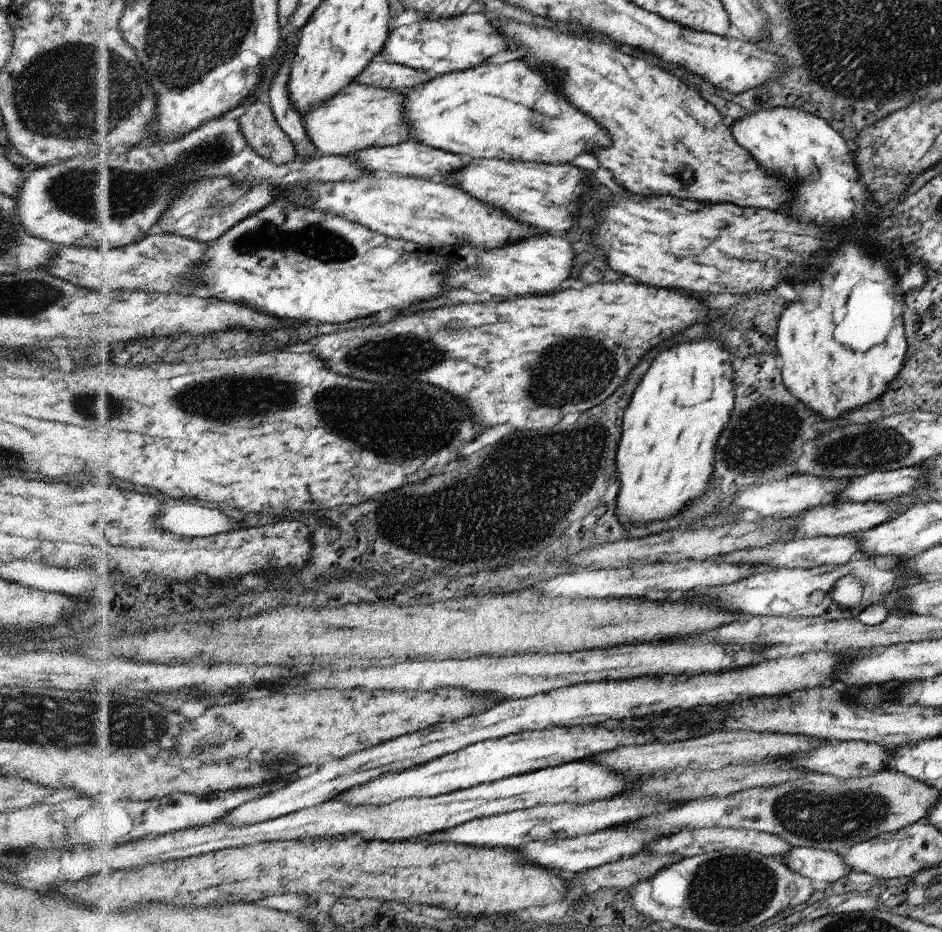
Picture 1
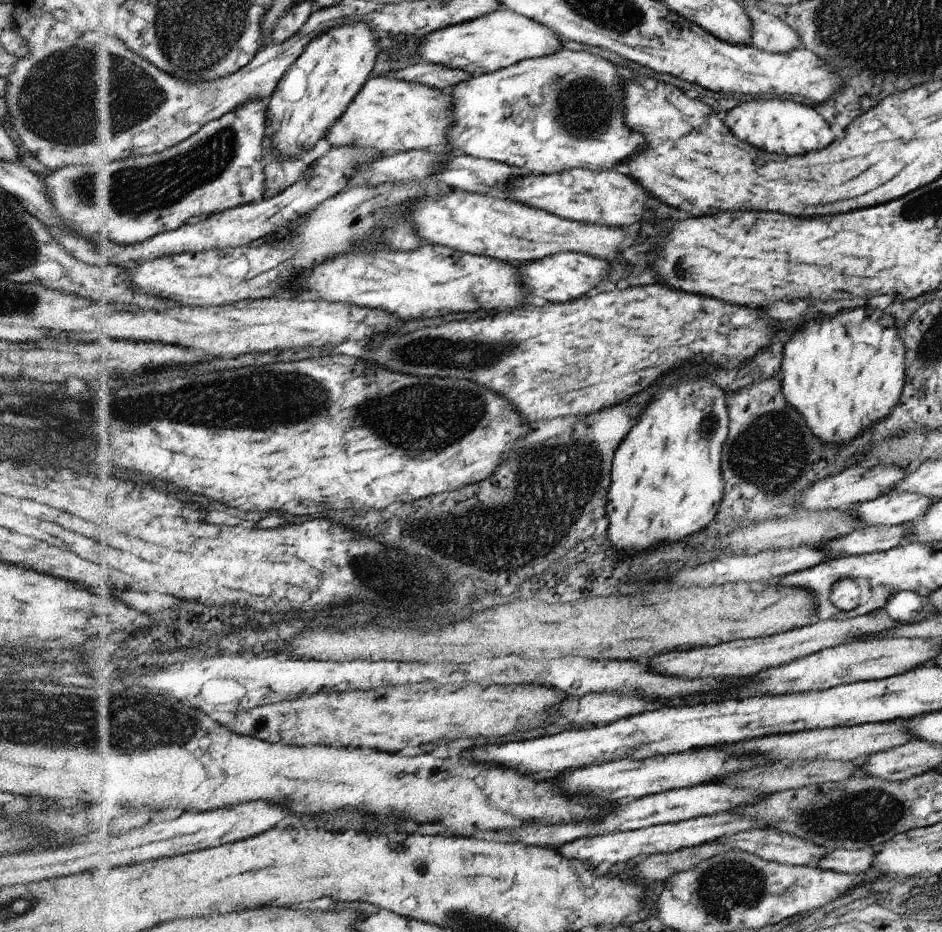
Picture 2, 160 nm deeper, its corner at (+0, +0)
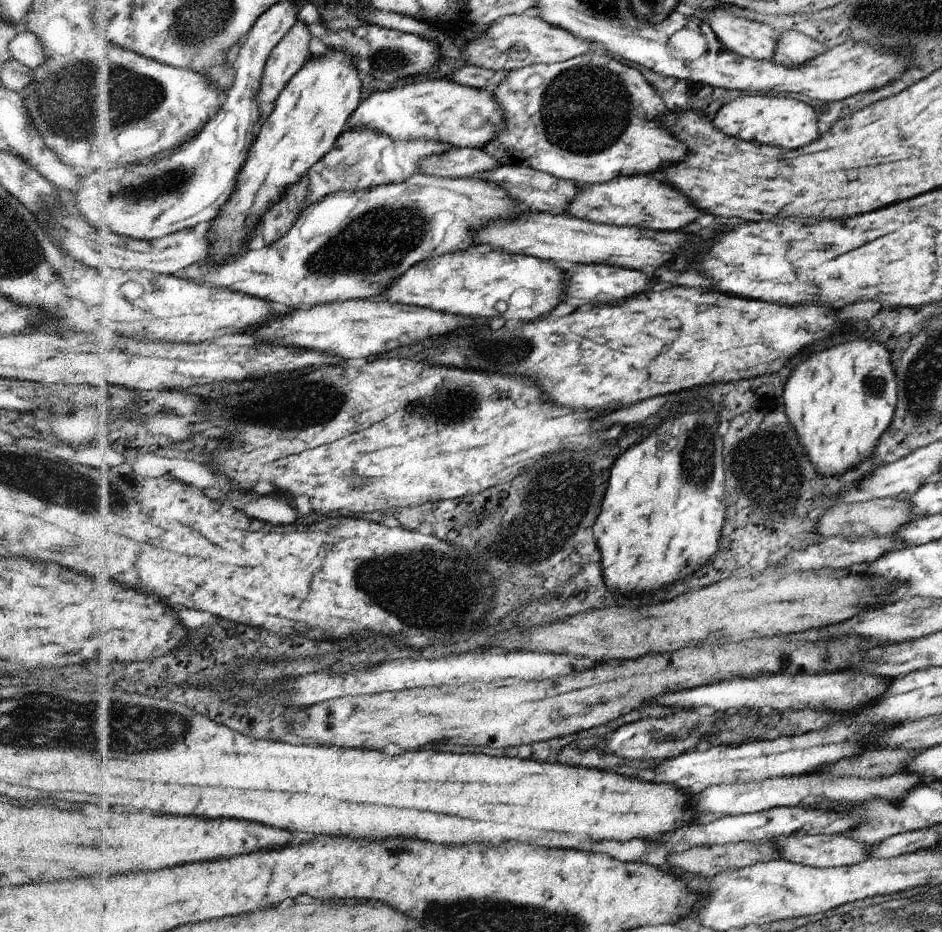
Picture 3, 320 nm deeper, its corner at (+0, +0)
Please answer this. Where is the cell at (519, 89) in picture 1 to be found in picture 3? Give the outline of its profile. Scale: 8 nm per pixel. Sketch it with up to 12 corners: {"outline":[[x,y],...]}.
{"outline":[[508,71],[483,152],[575,184],[689,156],[641,72]]}

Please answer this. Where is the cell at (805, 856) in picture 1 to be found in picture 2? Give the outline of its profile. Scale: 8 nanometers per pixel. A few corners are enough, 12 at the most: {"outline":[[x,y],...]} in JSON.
{"outline":[[837,848],[817,866],[836,873],[863,873],[877,848]]}

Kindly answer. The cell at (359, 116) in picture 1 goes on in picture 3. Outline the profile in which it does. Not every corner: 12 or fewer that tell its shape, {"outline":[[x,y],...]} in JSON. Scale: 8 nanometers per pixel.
{"outline":[[485,89],[371,92],[349,130],[483,149],[505,130]]}

